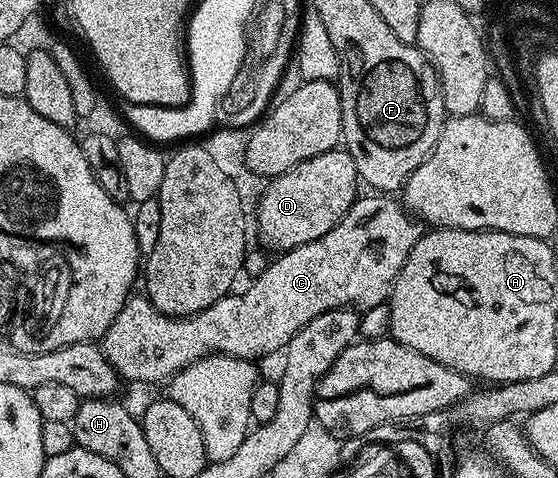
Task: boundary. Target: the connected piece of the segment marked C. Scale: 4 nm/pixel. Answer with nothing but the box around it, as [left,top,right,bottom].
[101,196,425,383]

